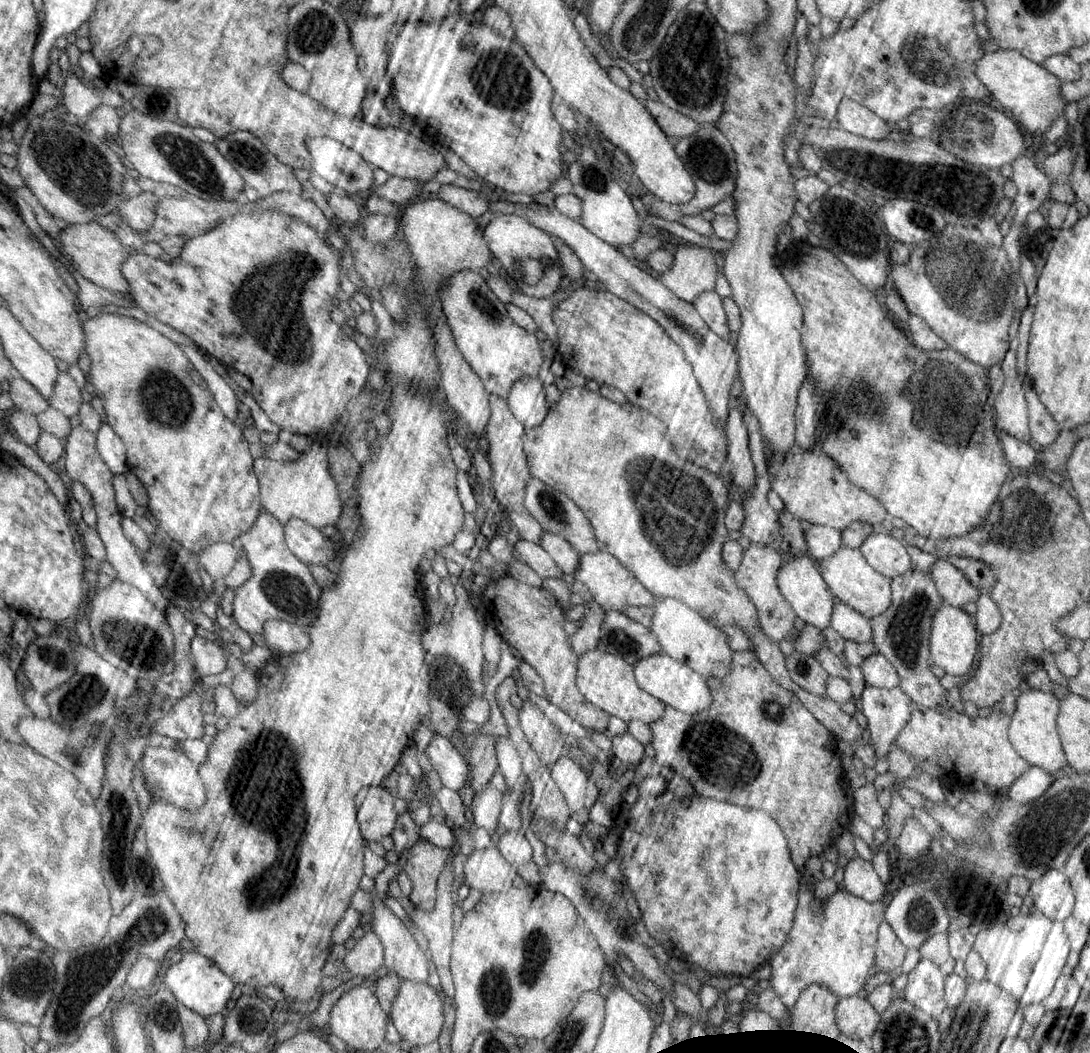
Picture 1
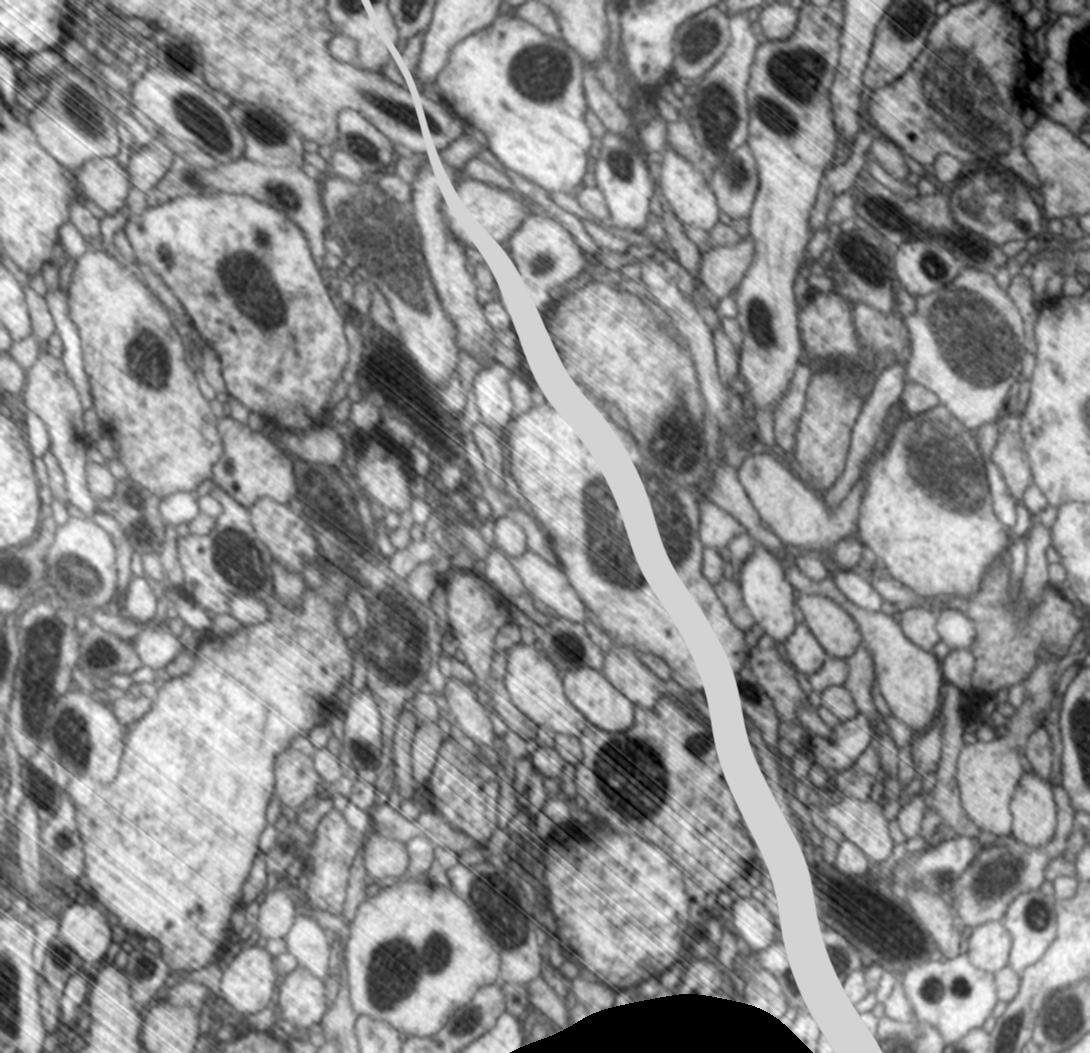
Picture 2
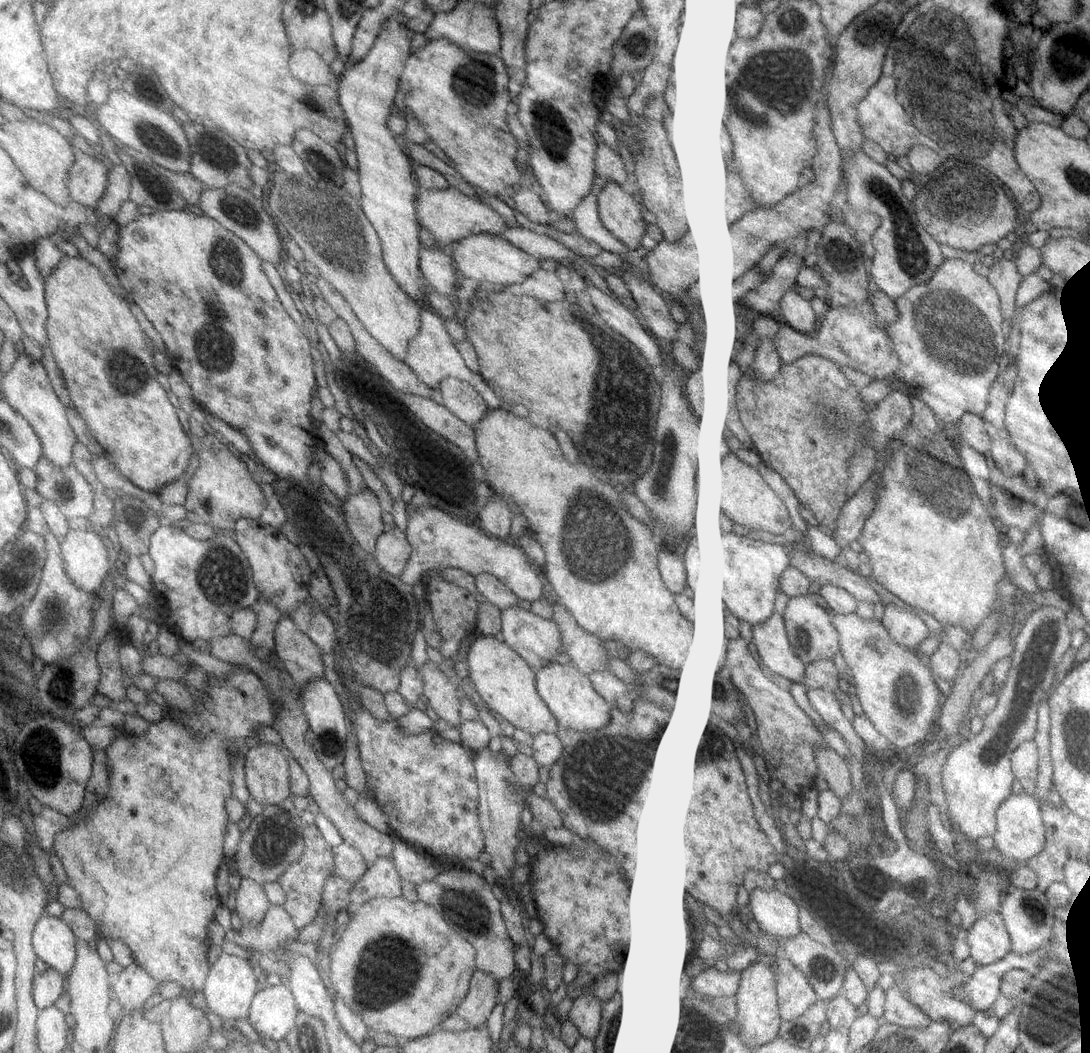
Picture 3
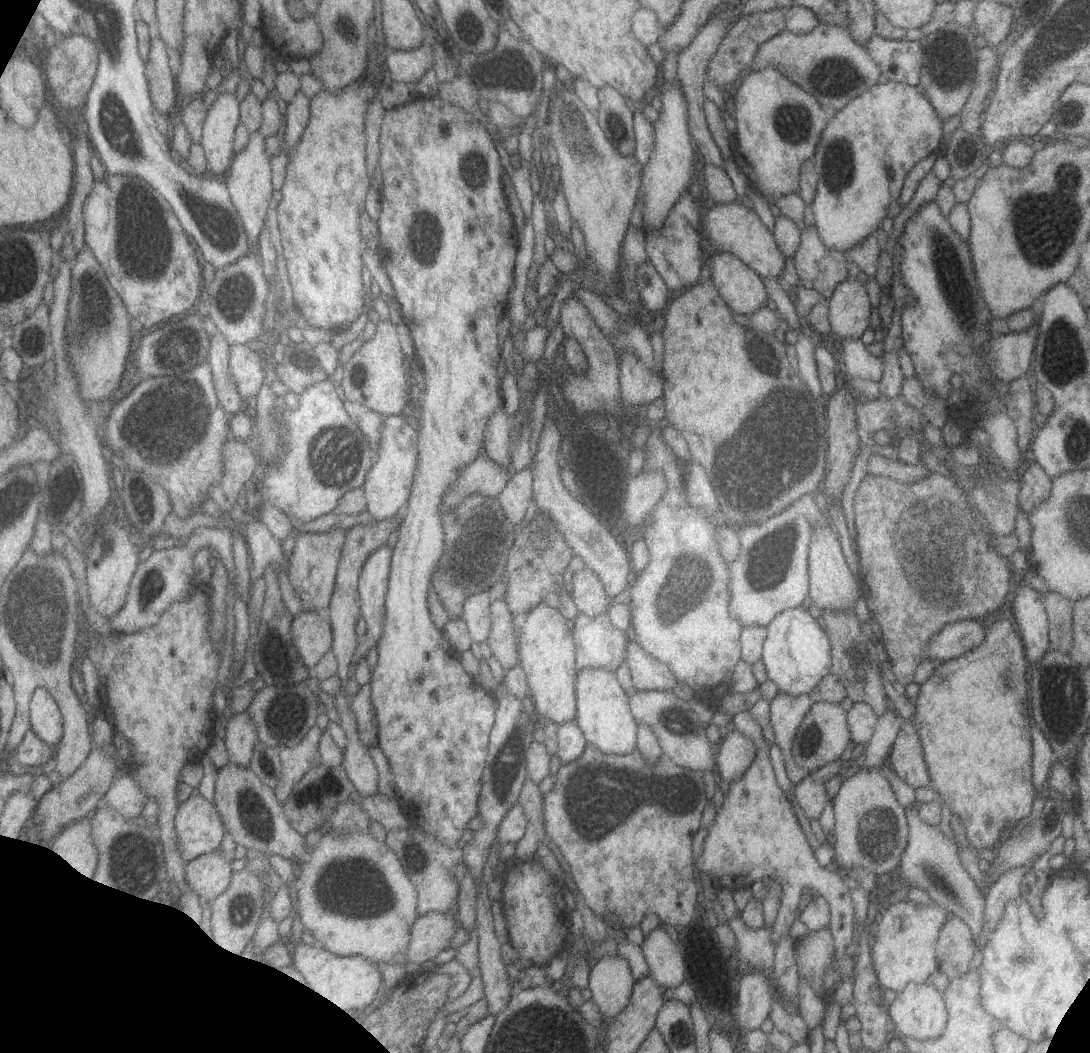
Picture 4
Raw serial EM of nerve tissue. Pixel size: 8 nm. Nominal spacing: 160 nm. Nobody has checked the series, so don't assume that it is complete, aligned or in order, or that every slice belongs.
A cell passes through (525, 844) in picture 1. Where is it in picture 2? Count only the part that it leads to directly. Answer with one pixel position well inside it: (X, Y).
(421, 854)

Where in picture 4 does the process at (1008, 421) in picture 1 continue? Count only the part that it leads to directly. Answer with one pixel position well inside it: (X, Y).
(1084, 652)

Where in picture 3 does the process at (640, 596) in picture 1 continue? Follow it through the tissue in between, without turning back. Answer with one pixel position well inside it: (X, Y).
(435, 539)

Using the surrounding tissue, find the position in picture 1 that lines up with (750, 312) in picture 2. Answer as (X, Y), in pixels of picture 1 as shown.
(740, 291)

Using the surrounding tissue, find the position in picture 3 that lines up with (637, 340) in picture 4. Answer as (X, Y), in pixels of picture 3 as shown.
(437, 353)

